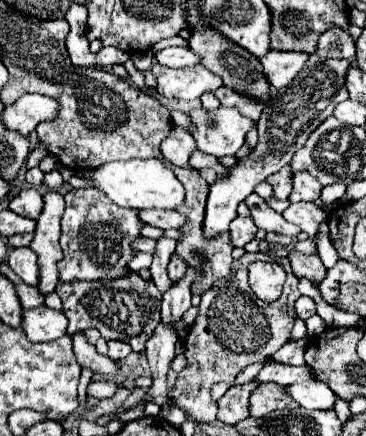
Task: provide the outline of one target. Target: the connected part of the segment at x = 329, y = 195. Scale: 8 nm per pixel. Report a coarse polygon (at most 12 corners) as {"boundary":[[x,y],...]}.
{"boundary":[[333,183],[321,191],[321,209],[329,213],[329,203],[345,193],[343,183]]}

